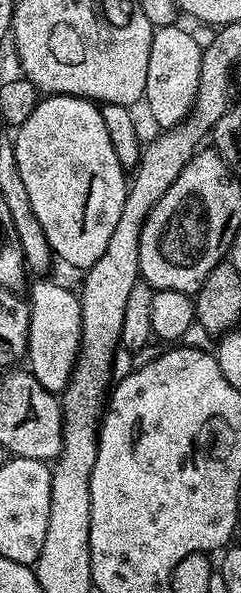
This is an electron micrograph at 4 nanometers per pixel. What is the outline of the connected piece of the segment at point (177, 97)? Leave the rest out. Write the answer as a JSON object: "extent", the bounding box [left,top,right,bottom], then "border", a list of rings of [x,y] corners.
{"extent":[143,24,202,129],"border":[[[173,24],[158,27],[154,30],[143,101],[145,105],[148,105],[149,113],[159,125],[158,128],[168,129],[177,126],[189,115],[190,109],[193,108],[195,93],[198,91],[199,69],[202,63],[201,52],[202,49],[197,45],[194,34],[190,30],[185,31],[181,28],[181,25]]]}

